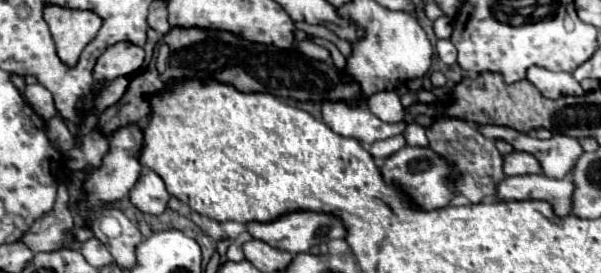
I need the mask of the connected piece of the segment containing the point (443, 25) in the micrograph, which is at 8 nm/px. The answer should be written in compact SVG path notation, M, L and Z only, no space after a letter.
M439 16L433 24L433 30L435 30L437 38L449 38L451 36L451 20L447 16Z

